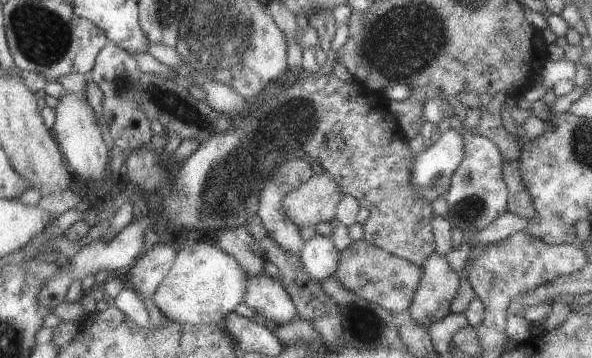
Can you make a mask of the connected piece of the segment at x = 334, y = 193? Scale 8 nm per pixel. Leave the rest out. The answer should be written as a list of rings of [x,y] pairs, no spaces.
[[[319,170],[309,183],[294,189],[284,199],[283,211],[300,228],[332,222],[345,195],[333,174]]]

